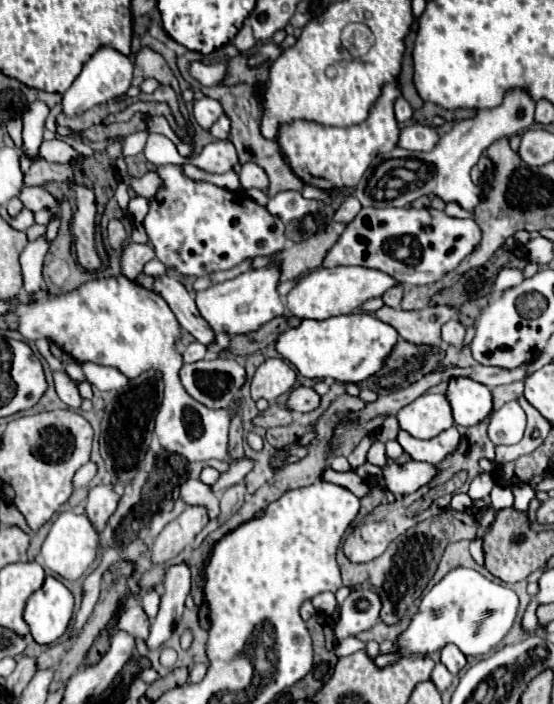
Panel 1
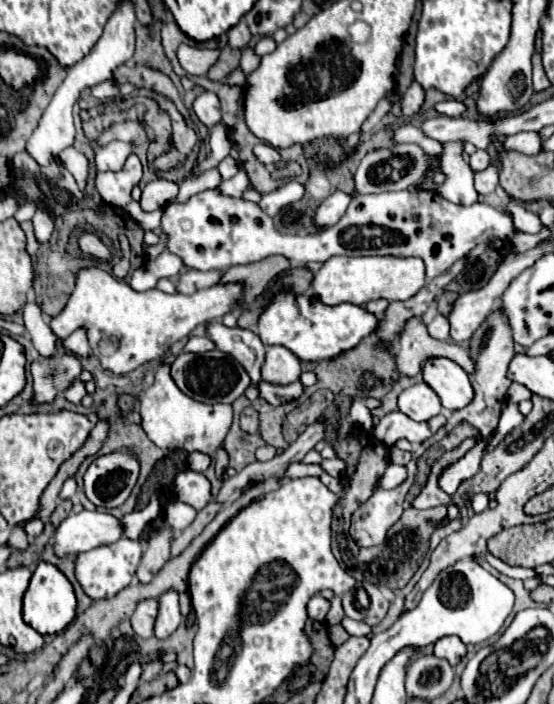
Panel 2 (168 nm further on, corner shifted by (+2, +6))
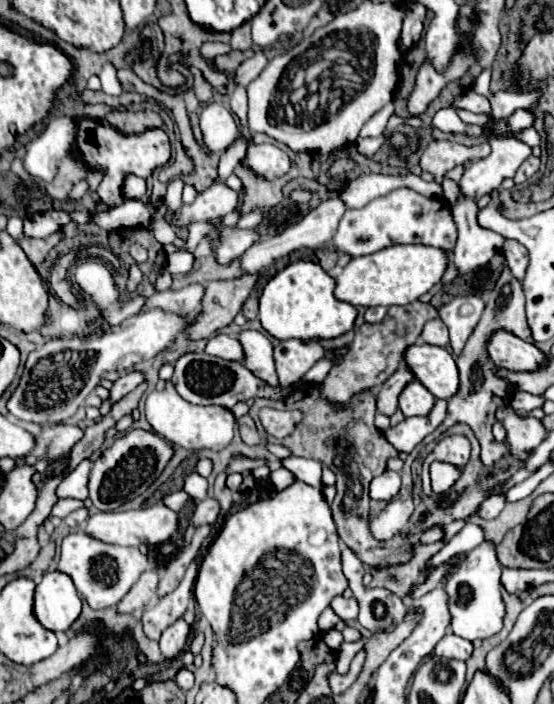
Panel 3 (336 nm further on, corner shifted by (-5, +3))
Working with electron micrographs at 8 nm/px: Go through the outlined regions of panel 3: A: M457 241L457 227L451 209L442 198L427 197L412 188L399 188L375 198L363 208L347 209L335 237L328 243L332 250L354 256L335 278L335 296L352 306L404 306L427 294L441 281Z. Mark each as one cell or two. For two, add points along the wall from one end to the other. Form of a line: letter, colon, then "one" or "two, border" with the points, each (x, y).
A: two, border (450, 256), (441, 247), (424, 243), (395, 243), (372, 253), (354, 257)

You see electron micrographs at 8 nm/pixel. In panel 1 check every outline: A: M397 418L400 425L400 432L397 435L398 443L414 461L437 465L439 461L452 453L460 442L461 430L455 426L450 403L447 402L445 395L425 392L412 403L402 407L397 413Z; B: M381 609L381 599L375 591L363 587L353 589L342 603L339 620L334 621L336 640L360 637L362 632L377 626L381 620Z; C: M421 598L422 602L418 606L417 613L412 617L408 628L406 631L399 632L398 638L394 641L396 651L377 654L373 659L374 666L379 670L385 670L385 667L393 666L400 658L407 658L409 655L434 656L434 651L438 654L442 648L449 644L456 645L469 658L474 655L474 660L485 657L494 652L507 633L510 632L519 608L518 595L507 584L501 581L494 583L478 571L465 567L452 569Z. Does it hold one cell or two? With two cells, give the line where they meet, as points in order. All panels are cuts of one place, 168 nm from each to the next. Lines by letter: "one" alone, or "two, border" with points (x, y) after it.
A: two, border (455, 426), (445, 428), (429, 438), (417, 438), (400, 428)
B: one
C: one

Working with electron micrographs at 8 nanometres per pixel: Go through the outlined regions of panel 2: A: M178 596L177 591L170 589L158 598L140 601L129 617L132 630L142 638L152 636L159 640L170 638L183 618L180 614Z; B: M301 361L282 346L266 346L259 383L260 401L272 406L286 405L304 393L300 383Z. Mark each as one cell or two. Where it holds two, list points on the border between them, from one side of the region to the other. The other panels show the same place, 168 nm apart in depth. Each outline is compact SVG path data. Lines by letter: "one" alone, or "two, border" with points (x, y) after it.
A: two, border (157, 598), (157, 612), (152, 629), (154, 635)
B: two, border (261, 380), (274, 384), (287, 384), (295, 380), (298, 381)

